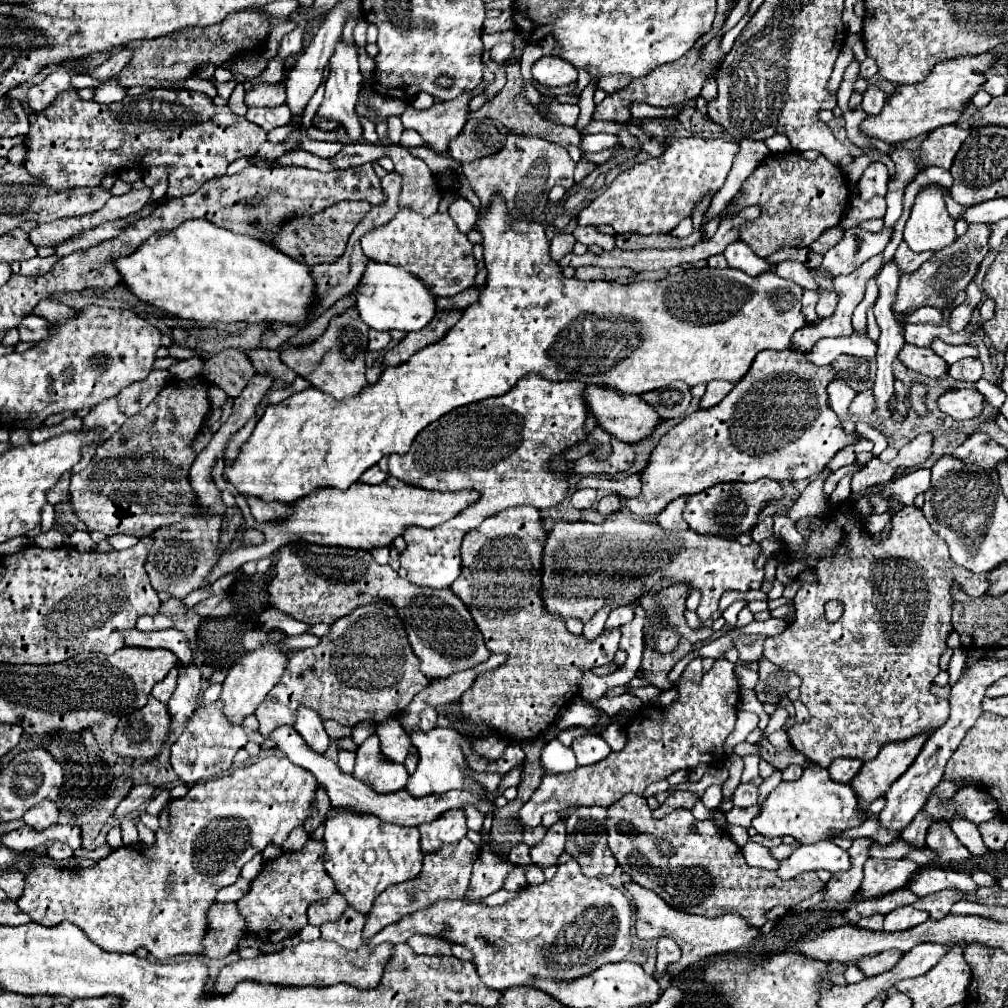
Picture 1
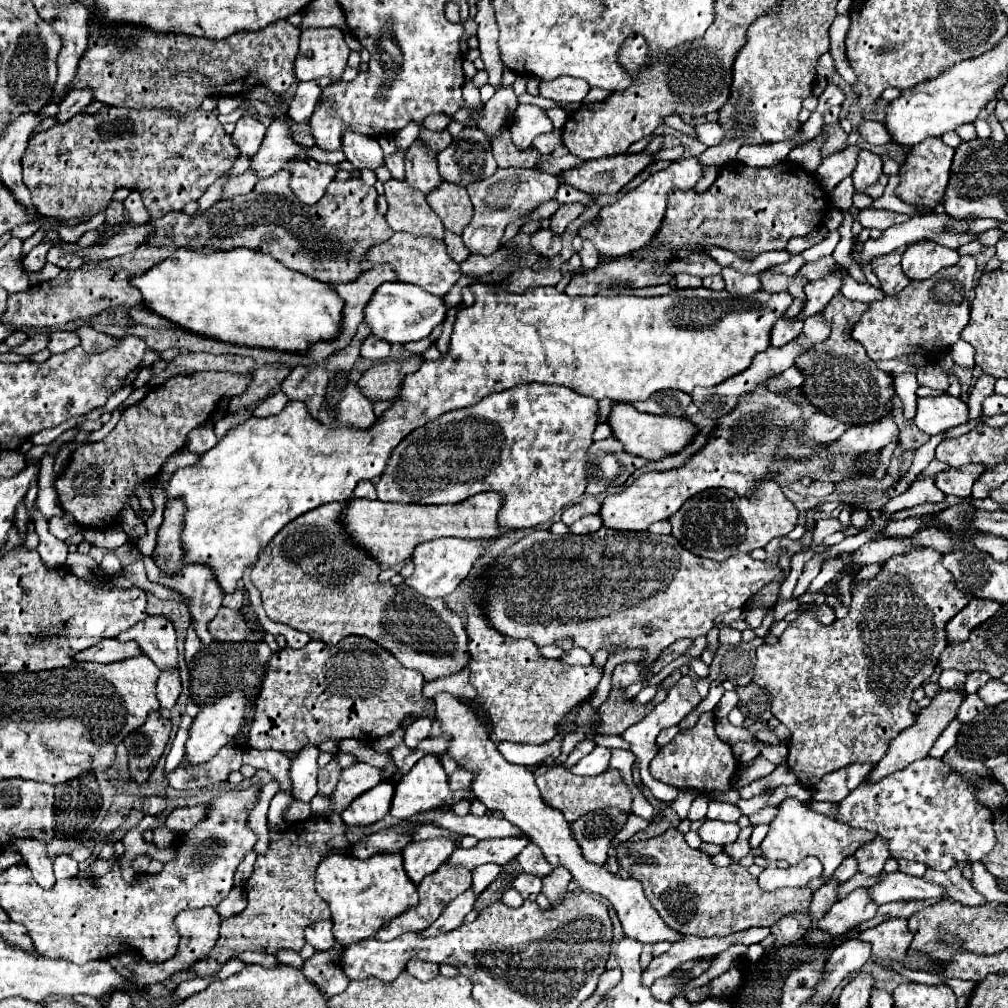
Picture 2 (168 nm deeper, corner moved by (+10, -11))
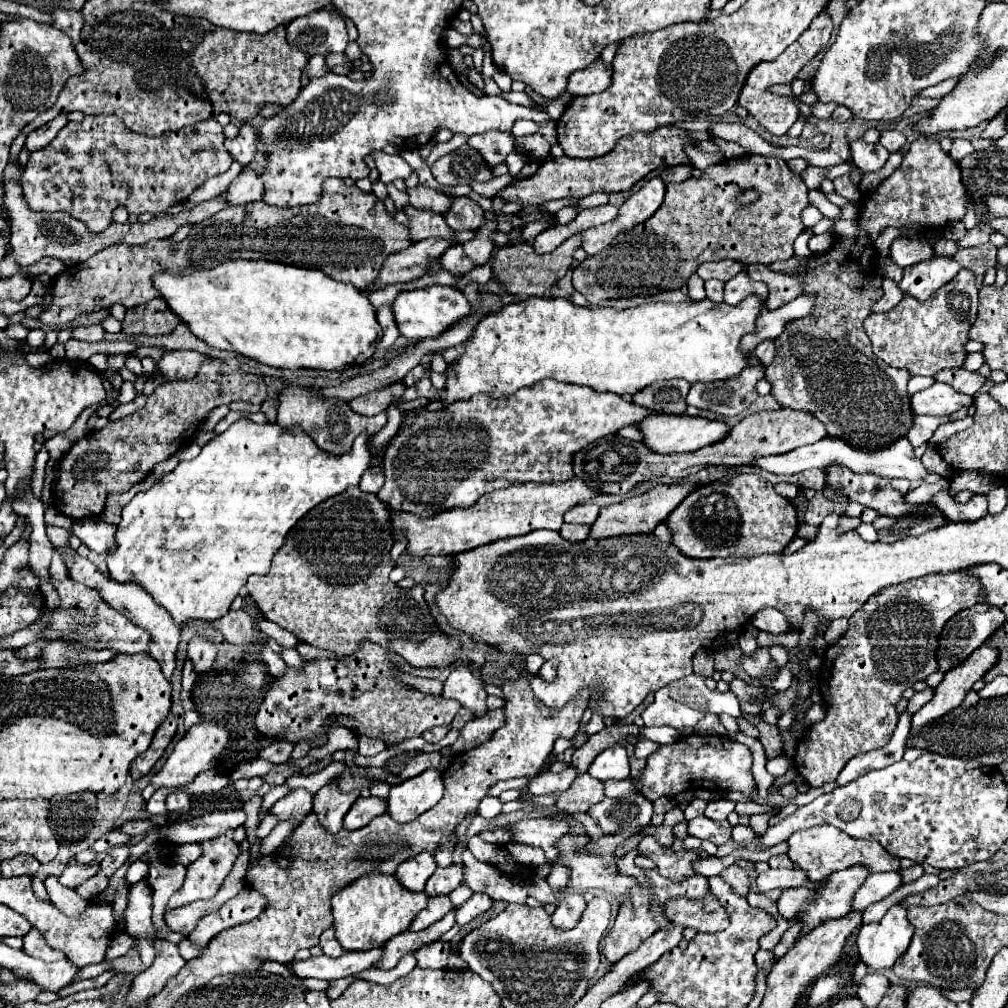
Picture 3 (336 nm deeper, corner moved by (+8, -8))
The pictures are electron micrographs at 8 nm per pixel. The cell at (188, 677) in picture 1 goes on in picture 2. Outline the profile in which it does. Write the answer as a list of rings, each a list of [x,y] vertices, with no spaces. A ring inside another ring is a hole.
[[[149,616],[147,620],[121,632],[121,636],[117,638],[121,642],[135,640],[143,650],[143,654],[147,654],[163,672],[179,668],[175,628],[165,616]]]

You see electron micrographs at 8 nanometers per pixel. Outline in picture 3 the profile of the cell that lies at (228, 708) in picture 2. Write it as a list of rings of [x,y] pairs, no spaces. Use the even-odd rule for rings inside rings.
[[[205,721],[205,723],[199,723],[199,725],[191,727],[187,731],[187,735],[181,737],[181,741],[175,745],[173,753],[169,755],[169,759],[165,761],[161,771],[151,779],[151,785],[155,789],[163,789],[163,787],[177,789],[177,787],[183,787],[183,785],[195,781],[195,777],[199,773],[209,771],[209,769],[215,767],[215,761],[217,761],[219,753],[225,749],[227,741],[229,741],[229,731],[223,725],[215,725],[211,721]]]

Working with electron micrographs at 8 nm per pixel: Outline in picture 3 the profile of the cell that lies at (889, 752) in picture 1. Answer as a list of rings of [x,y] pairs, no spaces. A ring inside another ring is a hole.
[[[985,643],[977,651],[973,651],[969,659],[959,665],[959,669],[951,669],[945,675],[945,679],[937,685],[933,699],[913,715],[911,733],[919,735],[919,729],[925,723],[931,723],[941,715],[949,713],[951,709],[959,707],[973,683],[979,681],[995,665],[995,661],[999,659],[997,655],[999,649],[995,649],[991,643]]]

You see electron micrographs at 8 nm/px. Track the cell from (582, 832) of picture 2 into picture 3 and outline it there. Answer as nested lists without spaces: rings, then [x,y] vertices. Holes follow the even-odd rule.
[[[633,793],[629,797],[619,797],[619,799],[605,797],[601,803],[589,809],[589,815],[603,831],[613,833],[629,827],[631,829],[647,827],[651,823],[653,805],[639,793],[637,795]]]

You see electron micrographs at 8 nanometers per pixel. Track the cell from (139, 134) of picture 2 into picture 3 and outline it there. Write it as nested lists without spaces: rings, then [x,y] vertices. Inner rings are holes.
[[[91,115],[81,123],[67,123],[45,149],[29,155],[27,169],[21,177],[23,197],[33,211],[65,211],[81,219],[93,233],[101,233],[111,223],[111,213],[119,205],[125,205],[125,209],[135,215],[149,211],[157,217],[165,213],[167,207],[183,203],[209,177],[227,171],[233,159],[223,149],[223,141],[223,127],[215,119],[199,121],[191,125],[189,131],[181,129],[163,133],[161,137],[147,137],[127,129],[117,115]]]

